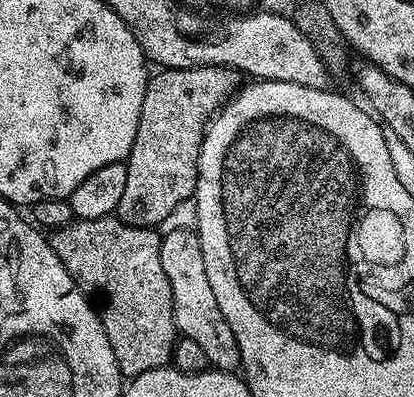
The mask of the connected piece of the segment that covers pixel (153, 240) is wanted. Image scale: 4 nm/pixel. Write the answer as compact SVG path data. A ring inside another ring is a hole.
M108 215L98 219L74 218L67 226L52 232L48 241L55 249L55 257L63 261L67 273L71 273L77 286L95 304L107 341L111 341L111 349L115 349L115 361L122 376L132 377L166 366L172 360L179 332L173 316L171 281L167 281L167 273L163 273L161 235L154 228L127 225L123 220Z

